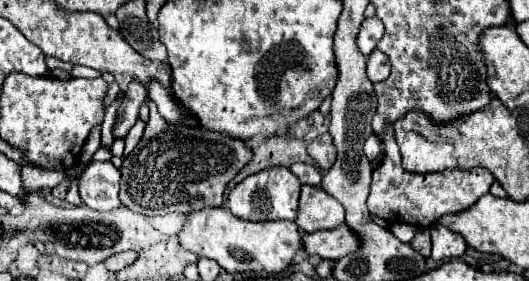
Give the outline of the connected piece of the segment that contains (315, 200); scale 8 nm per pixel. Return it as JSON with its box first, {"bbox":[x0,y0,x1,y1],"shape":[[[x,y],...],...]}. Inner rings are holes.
{"bbox":[296,186,344,232],"shape":[[[302,186],[300,192],[300,210],[296,224],[302,232],[316,232],[316,230],[332,230],[344,224],[344,210],[342,204],[326,194],[320,186]]]}

